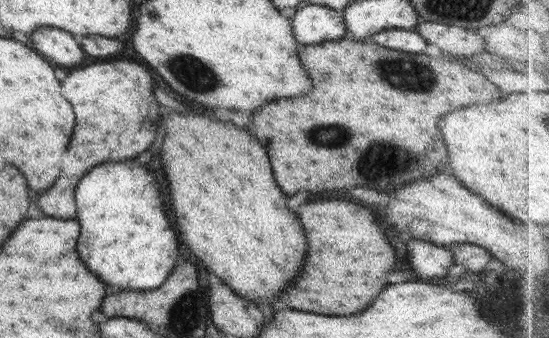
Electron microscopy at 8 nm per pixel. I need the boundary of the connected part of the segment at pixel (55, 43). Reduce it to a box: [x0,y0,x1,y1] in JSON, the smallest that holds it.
[31,28,85,66]

